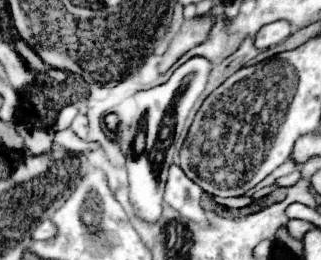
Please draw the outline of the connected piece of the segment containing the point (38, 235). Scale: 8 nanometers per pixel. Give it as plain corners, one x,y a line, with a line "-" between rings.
42,221
36,229
34,229
34,233
32,233
32,239
34,241
42,241
42,239
50,239
52,235
56,233
56,227
52,225
52,221

